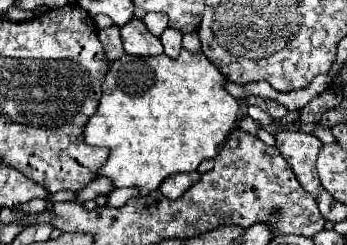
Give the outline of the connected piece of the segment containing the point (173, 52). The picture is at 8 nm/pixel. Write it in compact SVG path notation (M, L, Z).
M167 27L161 35L161 43L165 47L165 55L169 57L177 57L181 53L181 39L183 39L183 33L181 31L175 31L171 27Z

